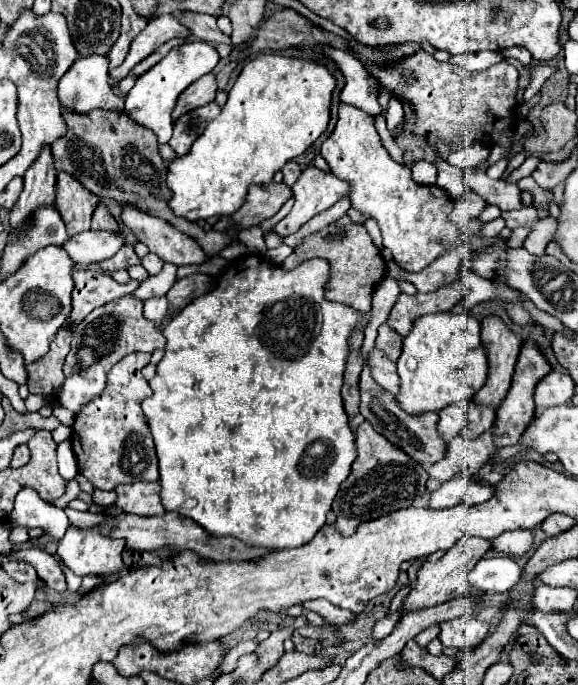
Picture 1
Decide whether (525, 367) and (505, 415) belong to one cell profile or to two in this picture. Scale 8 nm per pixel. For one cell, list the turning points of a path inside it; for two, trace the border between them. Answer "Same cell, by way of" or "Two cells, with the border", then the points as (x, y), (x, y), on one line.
Same cell, by way of (525, 392)

